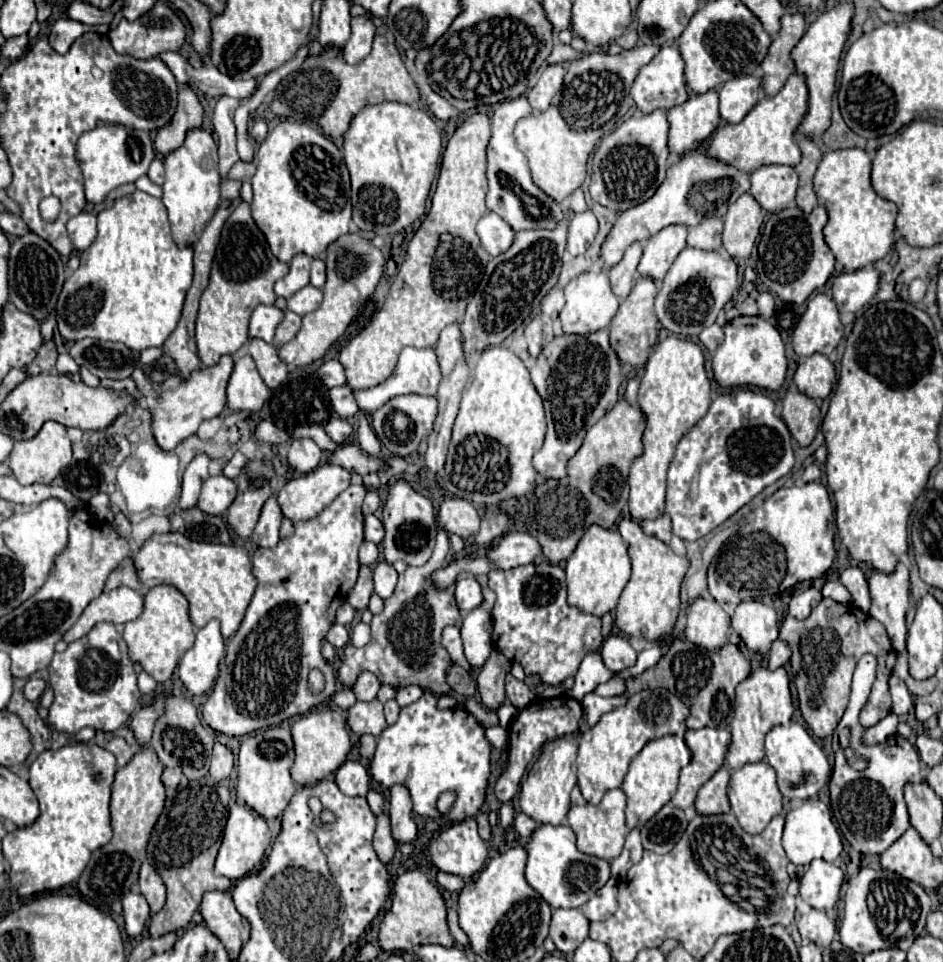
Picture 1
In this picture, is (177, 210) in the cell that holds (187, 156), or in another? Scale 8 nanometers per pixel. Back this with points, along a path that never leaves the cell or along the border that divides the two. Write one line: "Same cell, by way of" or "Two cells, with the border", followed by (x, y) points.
Same cell, by way of (182, 185)

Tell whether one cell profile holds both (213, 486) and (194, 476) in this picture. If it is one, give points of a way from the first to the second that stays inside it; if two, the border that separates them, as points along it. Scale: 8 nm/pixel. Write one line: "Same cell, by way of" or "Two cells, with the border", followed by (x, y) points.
Two cells, with the border (197, 506), (198, 499), (201, 495), (202, 485), (210, 475)

